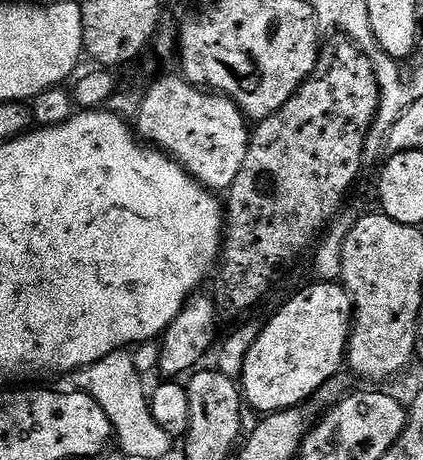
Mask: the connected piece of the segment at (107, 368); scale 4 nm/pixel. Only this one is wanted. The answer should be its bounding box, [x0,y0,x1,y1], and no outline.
[72,350,152,436]

